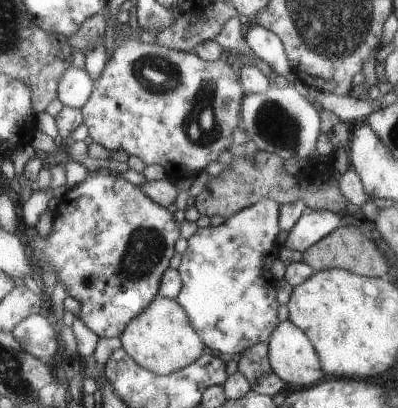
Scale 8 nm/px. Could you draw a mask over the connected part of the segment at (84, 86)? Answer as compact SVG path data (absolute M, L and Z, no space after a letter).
M69 67L60 79L59 101L64 106L82 109L92 96L94 87L95 82L91 80L85 68Z

